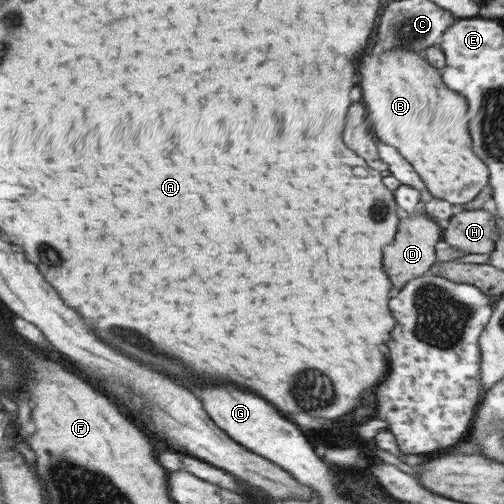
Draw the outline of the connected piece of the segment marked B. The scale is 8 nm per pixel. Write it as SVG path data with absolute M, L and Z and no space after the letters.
M391 48L387 52L381 52L377 58L371 58L367 54L365 62L361 62L360 102L363 102L365 110L368 110L369 122L372 122L373 134L378 140L395 147L401 156L411 163L433 198L445 200L457 208L471 202L487 184L488 167L471 150L465 118L465 98L449 90L443 84L440 71L428 63L423 53L411 52L409 48Z

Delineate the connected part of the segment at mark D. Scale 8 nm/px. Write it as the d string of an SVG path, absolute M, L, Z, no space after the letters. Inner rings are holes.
M418 211L417 216L407 216L407 218L398 218L397 232L393 236L393 242L385 246L383 254L383 270L389 272L387 276L393 278L393 288L399 290L407 281L411 281L417 276L423 276L427 270L433 266L435 254L433 246L439 240L439 226L431 222L429 218L421 216Z

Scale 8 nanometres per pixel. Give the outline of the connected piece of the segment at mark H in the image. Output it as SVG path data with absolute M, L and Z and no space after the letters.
M483 209L456 210L448 218L442 240L465 254L491 253L499 238L498 221Z

